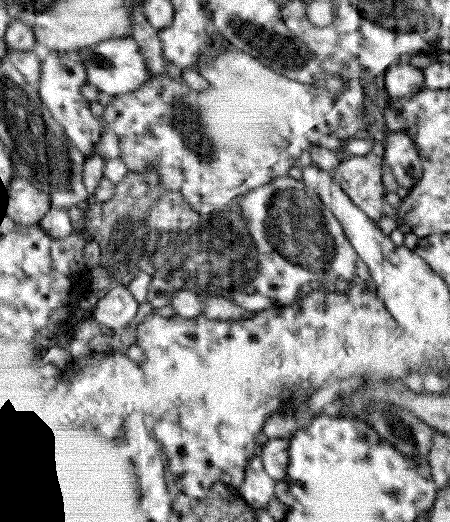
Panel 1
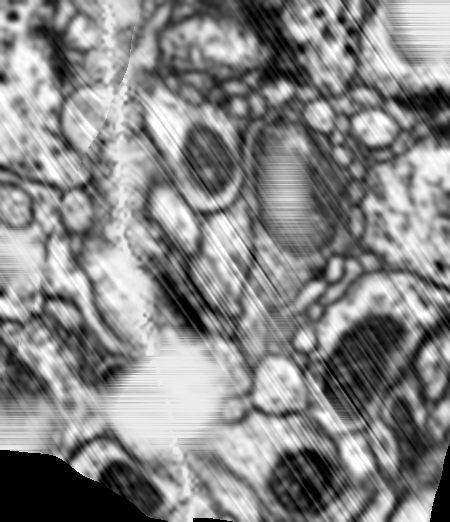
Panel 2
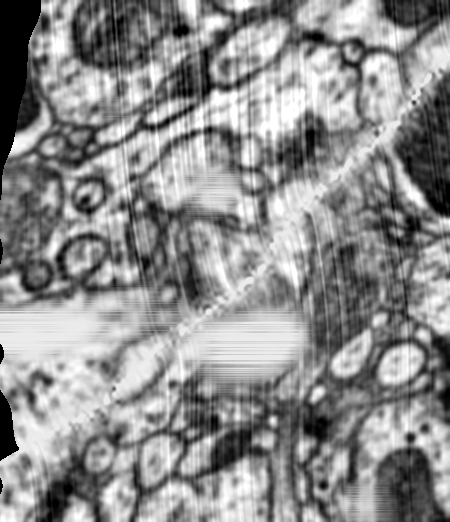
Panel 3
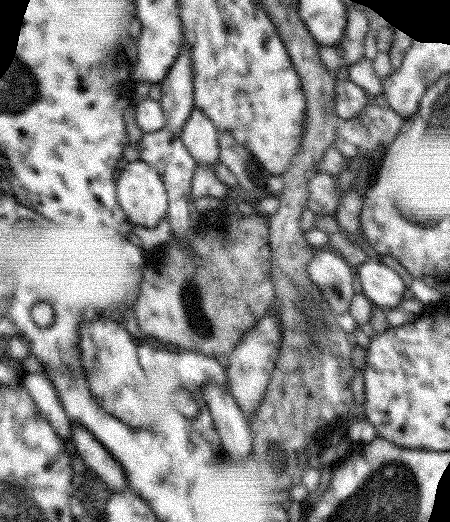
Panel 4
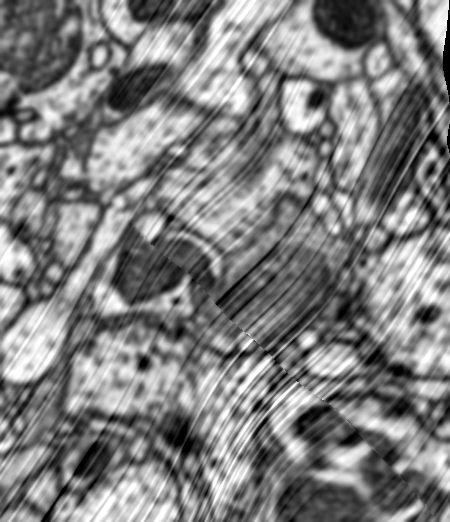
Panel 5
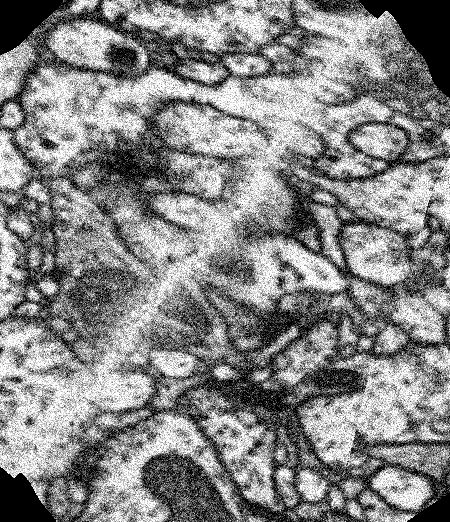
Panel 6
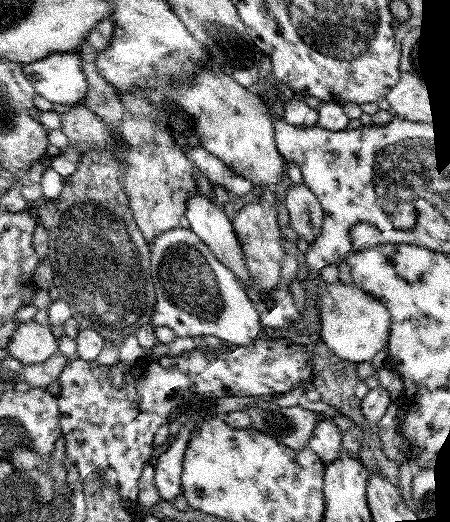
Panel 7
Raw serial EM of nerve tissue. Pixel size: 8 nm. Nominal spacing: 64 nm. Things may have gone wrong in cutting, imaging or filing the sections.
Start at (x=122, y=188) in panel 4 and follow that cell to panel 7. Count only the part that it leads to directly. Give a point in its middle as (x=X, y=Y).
(x=361, y=331)

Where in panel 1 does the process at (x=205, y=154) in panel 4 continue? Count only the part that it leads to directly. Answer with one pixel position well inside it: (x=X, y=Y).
(x=448, y=460)

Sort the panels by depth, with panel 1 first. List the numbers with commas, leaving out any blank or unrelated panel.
1, 5, 7, 2, 6, 3, 4

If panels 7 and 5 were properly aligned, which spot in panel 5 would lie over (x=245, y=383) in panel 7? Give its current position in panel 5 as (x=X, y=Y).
(x=136, y=395)

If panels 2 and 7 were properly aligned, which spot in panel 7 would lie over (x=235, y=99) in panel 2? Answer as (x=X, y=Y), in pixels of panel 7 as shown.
(x=169, y=339)

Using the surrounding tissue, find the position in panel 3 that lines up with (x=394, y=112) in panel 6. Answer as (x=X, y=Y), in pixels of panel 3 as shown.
(x=56, y=235)

